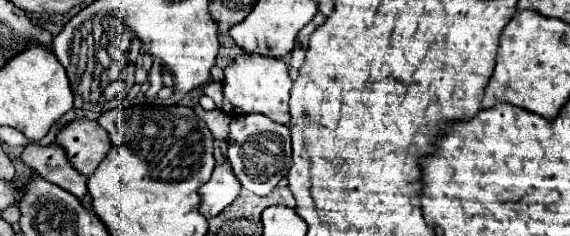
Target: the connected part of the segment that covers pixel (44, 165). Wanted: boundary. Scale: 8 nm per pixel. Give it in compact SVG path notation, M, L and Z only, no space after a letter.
M27 145L25 151L21 153L21 159L27 167L31 167L35 173L39 173L43 179L63 187L65 191L73 193L81 205L87 211L91 209L91 195L87 191L87 177L81 175L69 161L63 149L59 149L59 145Z

